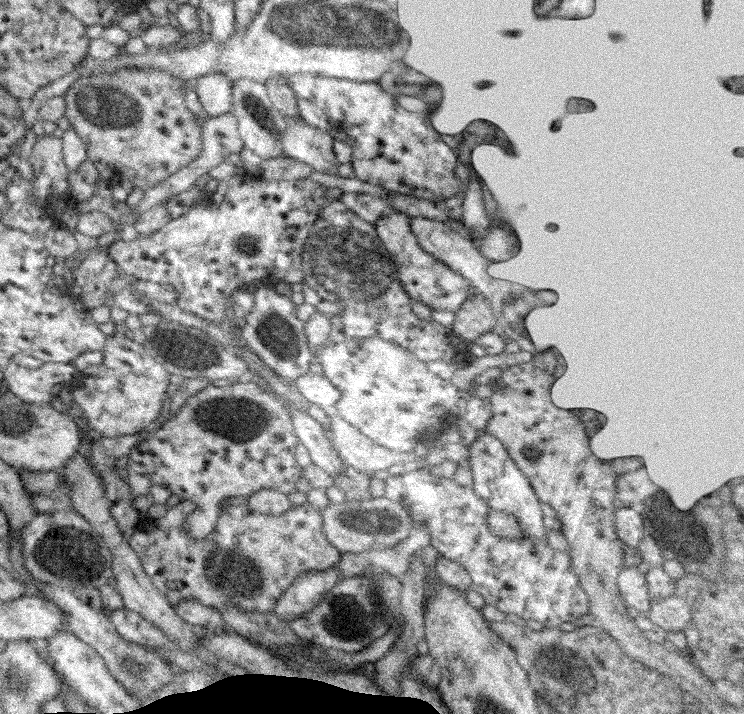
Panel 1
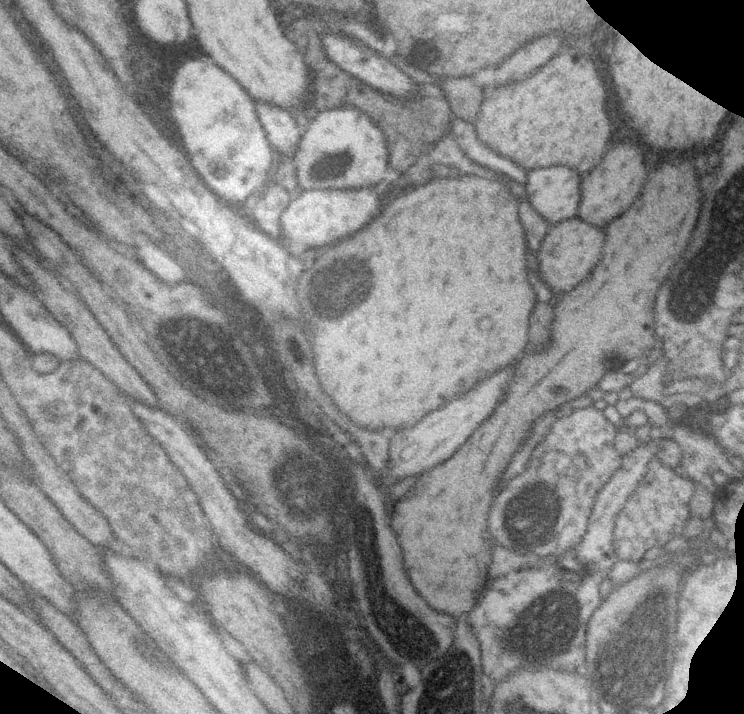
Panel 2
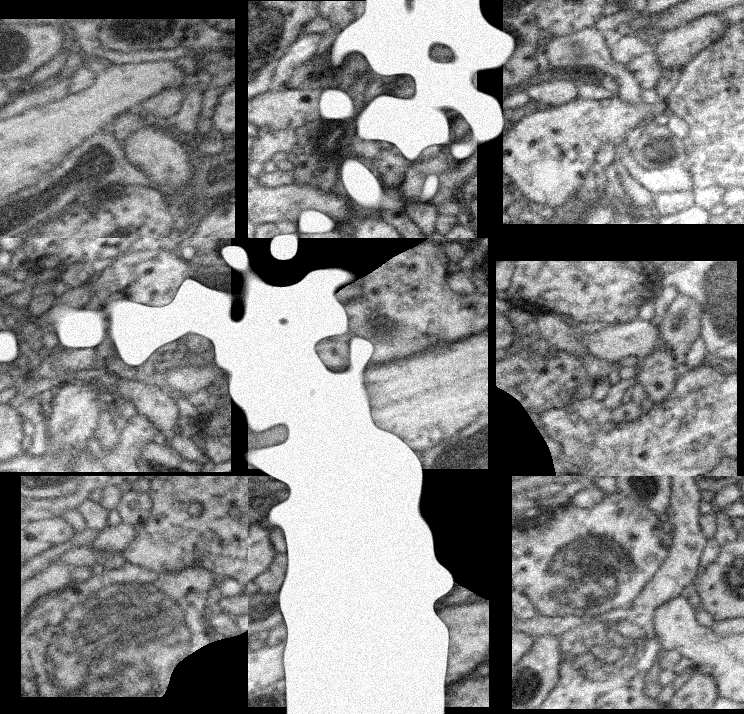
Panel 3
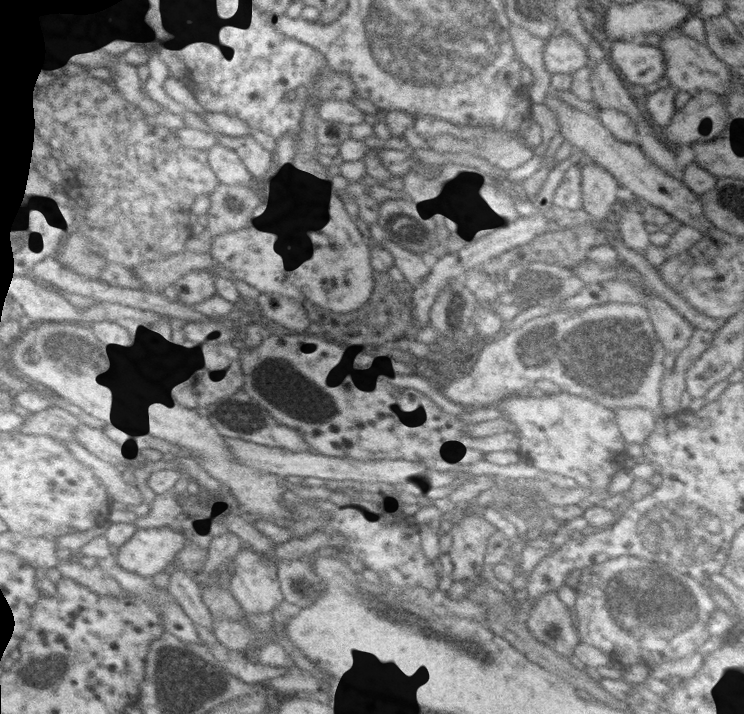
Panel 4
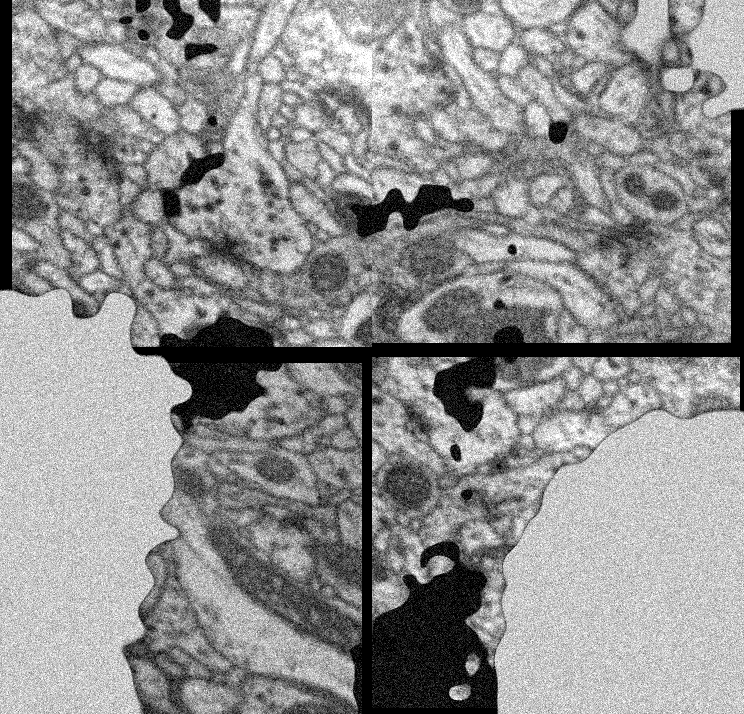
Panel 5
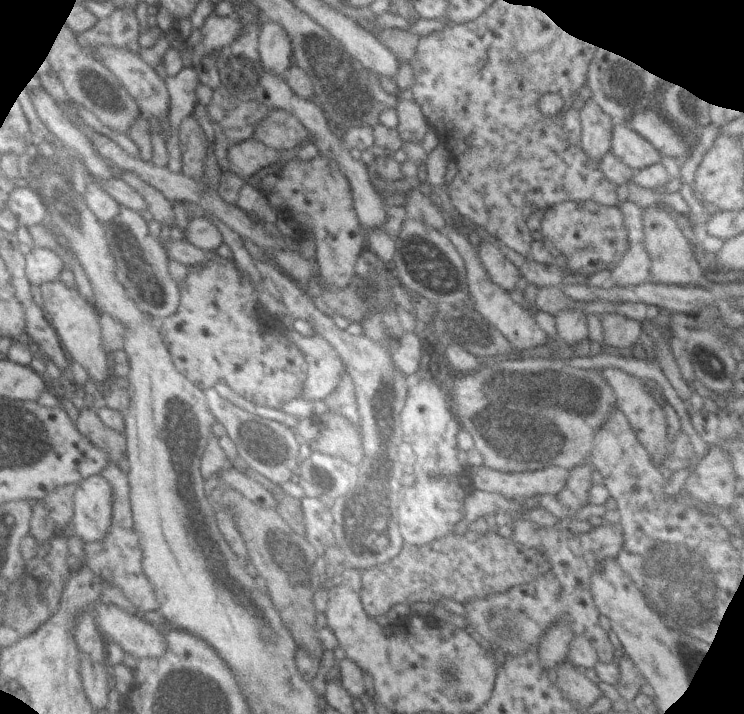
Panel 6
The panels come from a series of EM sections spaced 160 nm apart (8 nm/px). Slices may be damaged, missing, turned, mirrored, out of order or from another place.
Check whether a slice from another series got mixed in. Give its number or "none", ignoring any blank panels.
2

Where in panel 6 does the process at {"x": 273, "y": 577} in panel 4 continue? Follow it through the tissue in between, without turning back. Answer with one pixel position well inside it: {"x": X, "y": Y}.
{"x": 92, "y": 511}

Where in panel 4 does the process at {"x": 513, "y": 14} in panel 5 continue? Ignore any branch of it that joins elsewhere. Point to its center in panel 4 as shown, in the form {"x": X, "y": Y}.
{"x": 655, "y": 15}

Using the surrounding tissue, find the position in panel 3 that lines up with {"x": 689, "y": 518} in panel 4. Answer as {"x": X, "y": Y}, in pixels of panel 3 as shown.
{"x": 605, "y": 667}

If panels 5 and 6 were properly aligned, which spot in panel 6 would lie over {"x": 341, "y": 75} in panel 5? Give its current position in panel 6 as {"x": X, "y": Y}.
{"x": 454, "y": 114}

